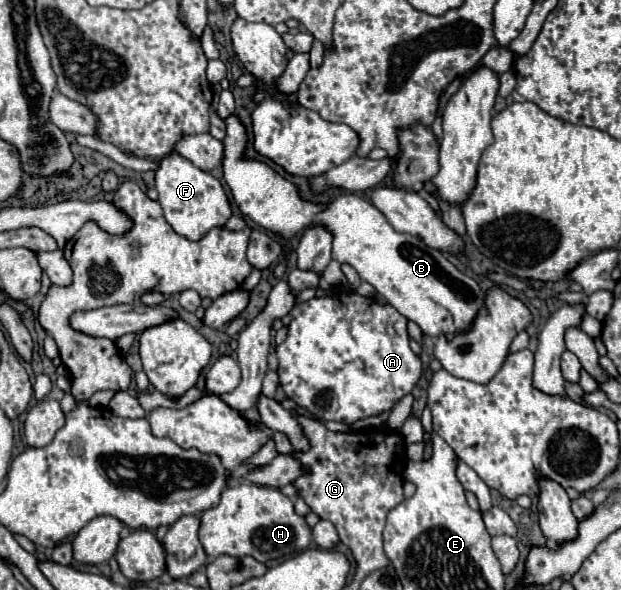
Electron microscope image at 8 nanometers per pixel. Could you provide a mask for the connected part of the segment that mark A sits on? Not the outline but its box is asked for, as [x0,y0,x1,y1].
[277,290,423,424]

